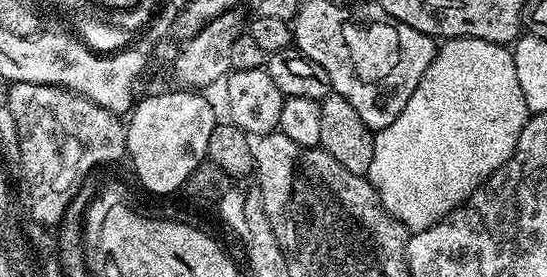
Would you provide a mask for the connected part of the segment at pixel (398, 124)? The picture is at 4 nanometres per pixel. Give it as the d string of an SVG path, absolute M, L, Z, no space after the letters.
M454 37L445 40L441 45L444 46L441 48L439 46L435 50L436 58L430 63L430 67L426 67L422 75L422 83L414 87L414 95L408 97L406 107L402 107L398 119L394 119L390 127L379 130L375 134L374 159L370 159L370 171L366 174L372 186L376 188L376 193L380 196L380 202L384 204L386 211L390 211L390 215L397 217L412 233L422 231L426 227L434 227L434 223L441 221L447 213L453 213L455 209L460 208L470 194L487 181L491 173L498 171L498 167L502 167L502 163L506 163L516 149L518 135L522 135L522 127L528 122L530 116L526 95L522 95L522 86L518 83L518 71L514 67L512 49L508 45L495 45L473 37Z

